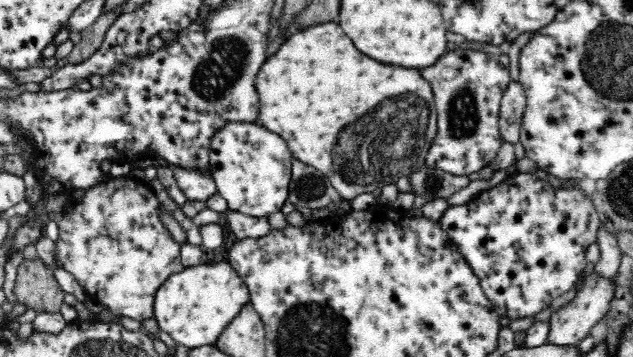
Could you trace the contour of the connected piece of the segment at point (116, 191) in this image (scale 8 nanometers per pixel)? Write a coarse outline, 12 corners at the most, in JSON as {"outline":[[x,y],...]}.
{"outline":[[107,177],[66,212],[57,257],[87,298],[153,318],[186,267],[148,182]]}

